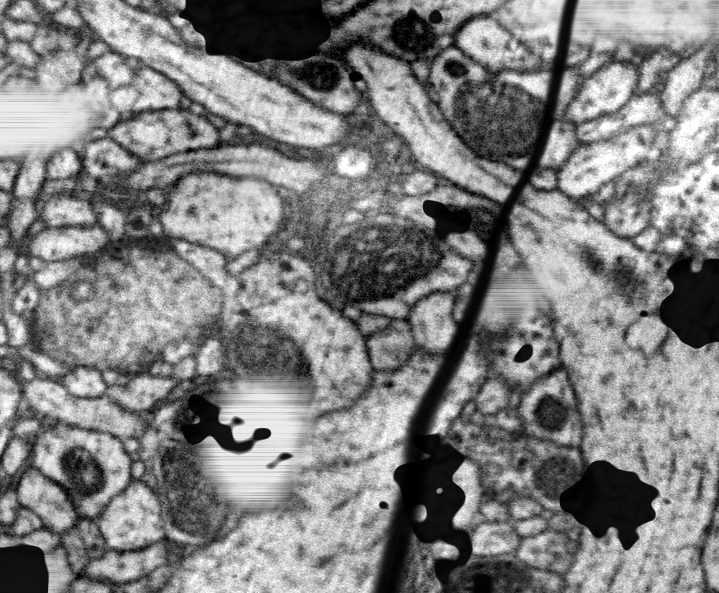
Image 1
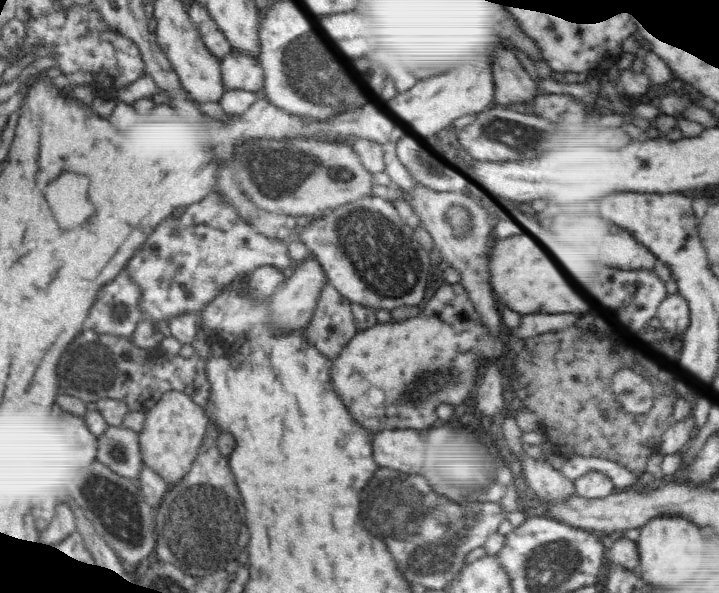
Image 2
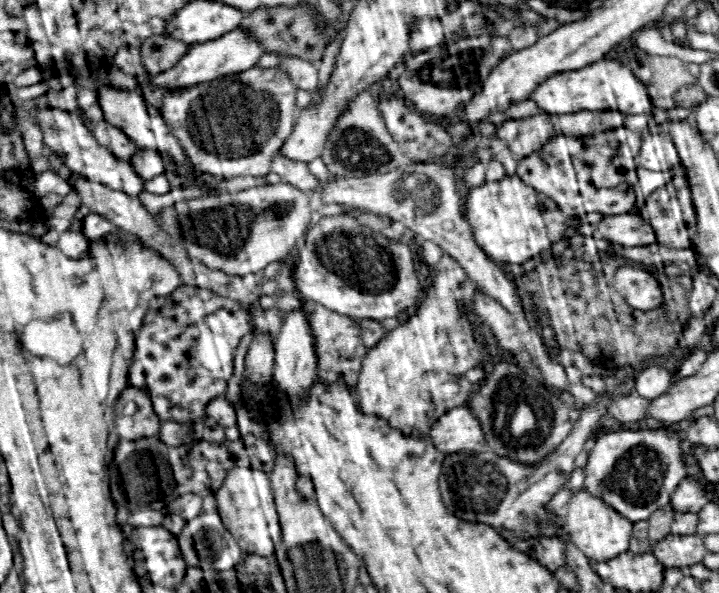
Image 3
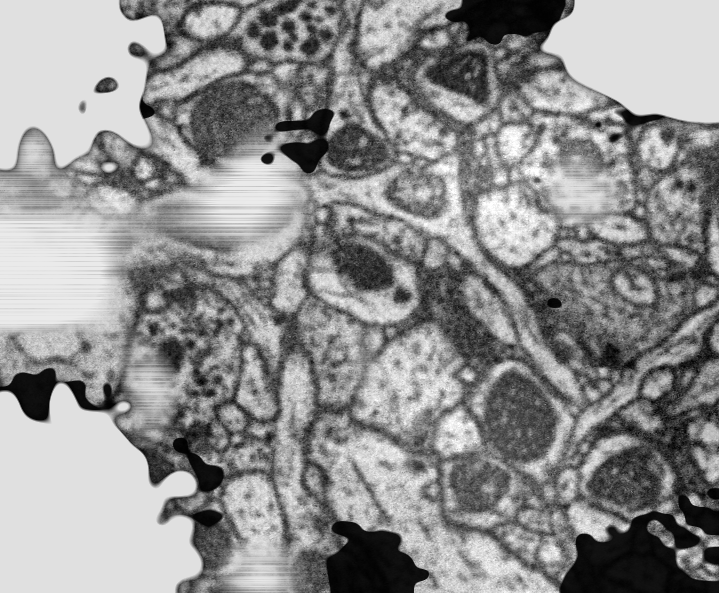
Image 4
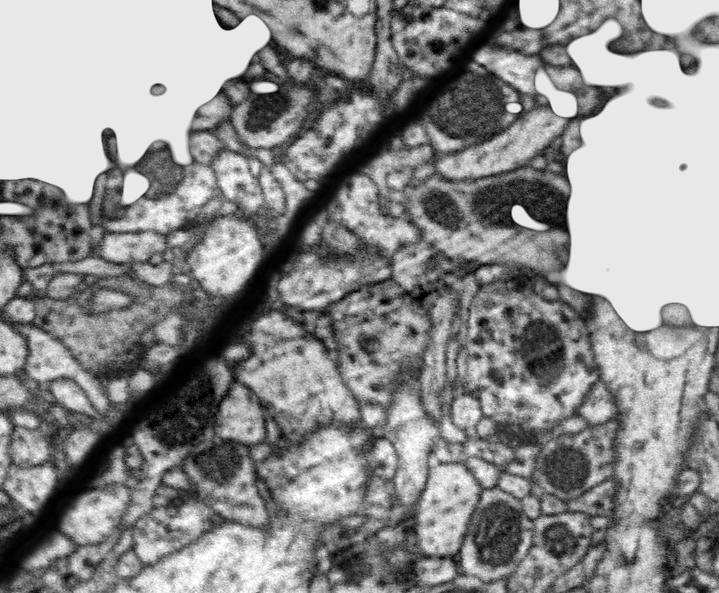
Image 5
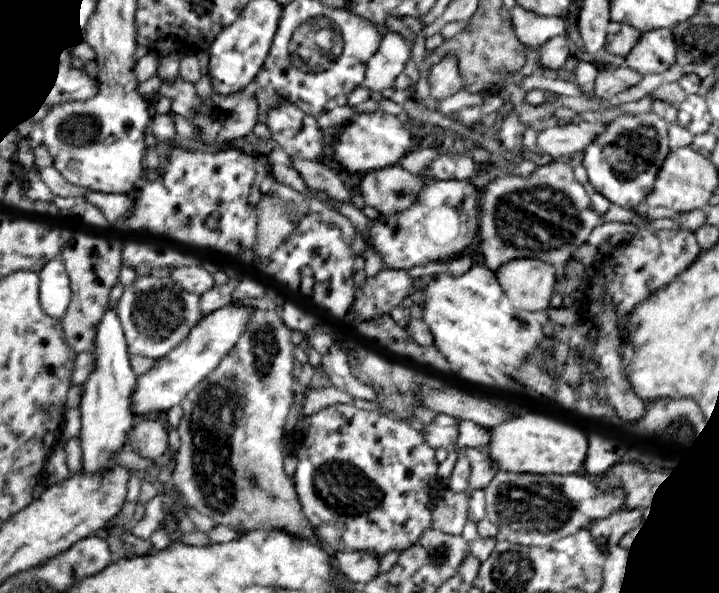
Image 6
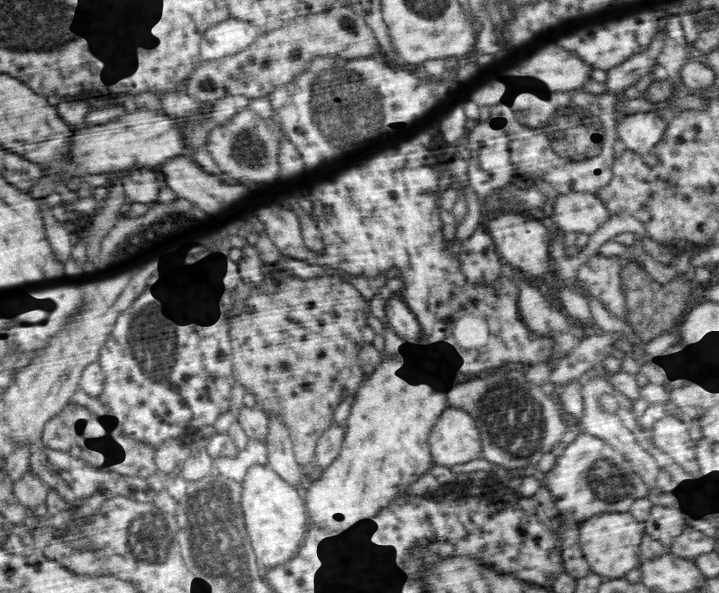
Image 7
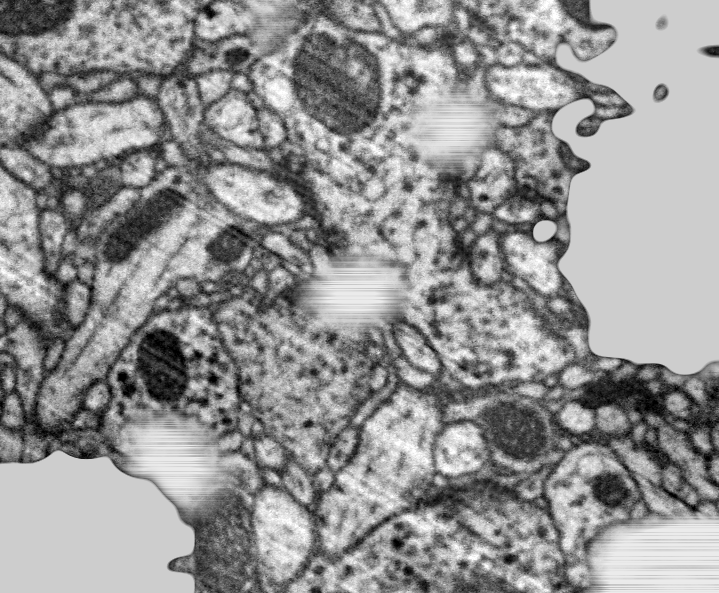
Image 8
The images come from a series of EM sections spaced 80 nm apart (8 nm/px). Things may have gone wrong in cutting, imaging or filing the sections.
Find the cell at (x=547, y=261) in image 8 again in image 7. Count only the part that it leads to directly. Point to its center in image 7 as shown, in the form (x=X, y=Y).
(x=524, y=243)

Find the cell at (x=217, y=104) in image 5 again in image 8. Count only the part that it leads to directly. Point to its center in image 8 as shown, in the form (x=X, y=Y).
(x=543, y=89)

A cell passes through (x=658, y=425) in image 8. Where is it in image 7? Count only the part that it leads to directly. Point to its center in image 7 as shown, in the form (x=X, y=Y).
(x=671, y=435)

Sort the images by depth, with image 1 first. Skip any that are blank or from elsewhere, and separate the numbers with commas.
1, 2, 3, 4, 5, 6, 7, 8

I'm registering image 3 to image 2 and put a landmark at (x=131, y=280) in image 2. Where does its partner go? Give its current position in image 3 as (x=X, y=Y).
(x=143, y=384)

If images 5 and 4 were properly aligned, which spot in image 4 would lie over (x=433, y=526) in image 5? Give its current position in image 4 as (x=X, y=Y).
(x=276, y=535)

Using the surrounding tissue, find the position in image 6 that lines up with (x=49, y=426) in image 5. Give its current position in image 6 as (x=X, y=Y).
(x=591, y=55)

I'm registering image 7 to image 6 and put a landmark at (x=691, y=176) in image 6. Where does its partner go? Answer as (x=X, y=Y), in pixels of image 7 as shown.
(x=614, y=543)

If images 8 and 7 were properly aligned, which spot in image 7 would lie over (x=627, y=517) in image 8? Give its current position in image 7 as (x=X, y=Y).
(x=624, y=510)

